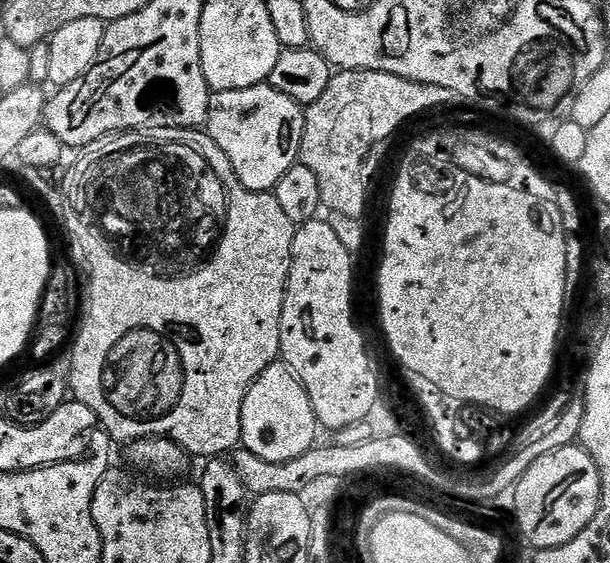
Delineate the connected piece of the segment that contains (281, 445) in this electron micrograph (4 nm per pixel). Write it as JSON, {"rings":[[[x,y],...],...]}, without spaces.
{"rings":[[[268,365],[248,386],[240,408],[240,445],[258,459],[280,464],[306,456],[317,444],[316,429],[318,430],[318,422],[314,407],[287,365]]]}

